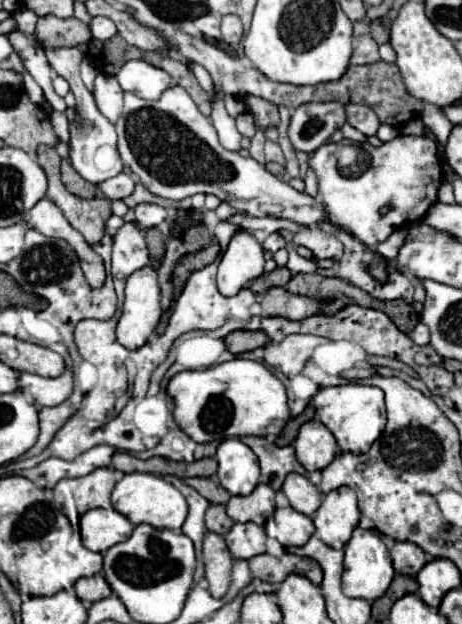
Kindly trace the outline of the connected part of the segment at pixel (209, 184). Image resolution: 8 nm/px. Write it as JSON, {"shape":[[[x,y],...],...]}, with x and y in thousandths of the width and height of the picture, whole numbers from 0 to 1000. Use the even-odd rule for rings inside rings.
{"shape":[[[385,135],[355,144],[355,151],[333,163],[273,147],[268,208],[251,212],[264,260],[338,314],[394,321],[437,308],[463,311],[515,340],[558,349],[623,349],[649,362],[714,356],[714,346],[693,324],[658,308],[641,308],[628,295],[571,272],[571,266],[550,253],[524,253],[519,247],[481,237],[455,189],[437,186],[411,151]]]}

